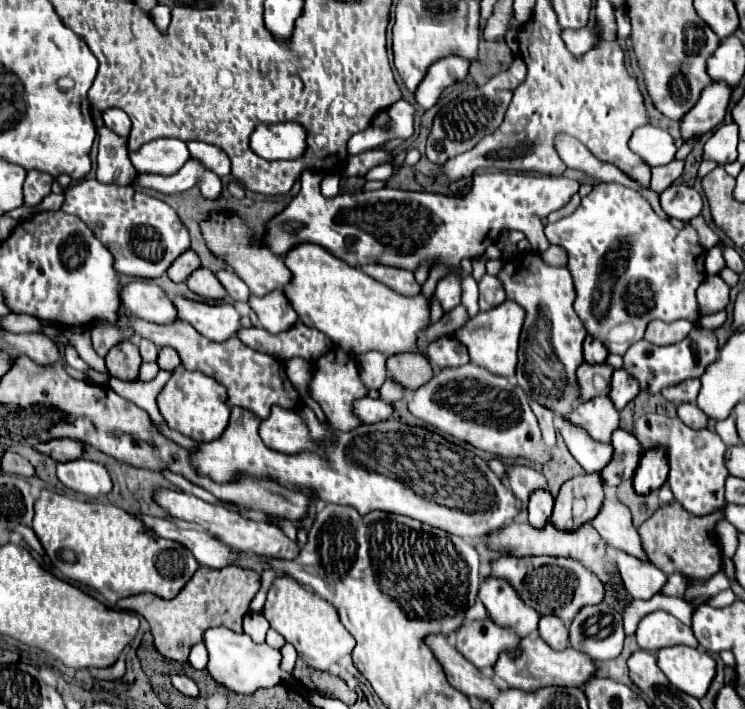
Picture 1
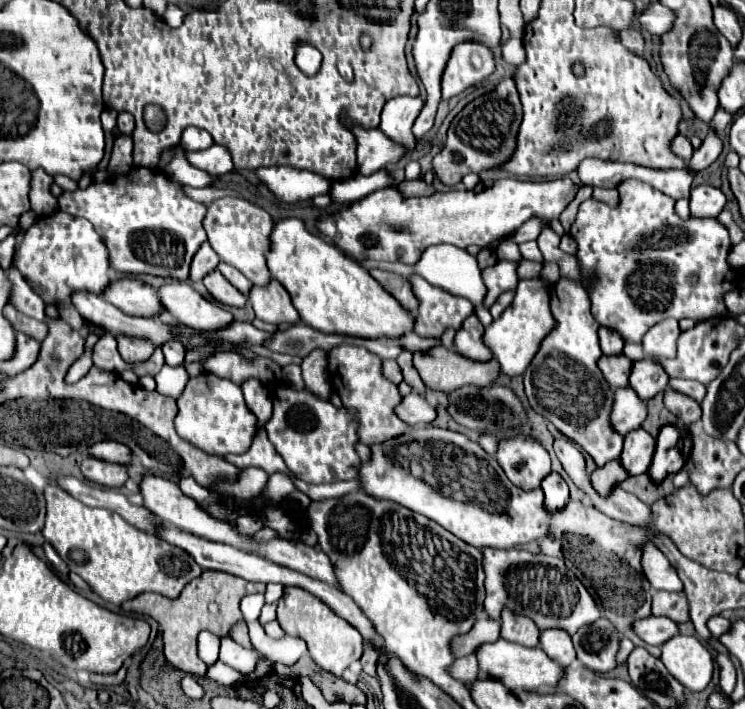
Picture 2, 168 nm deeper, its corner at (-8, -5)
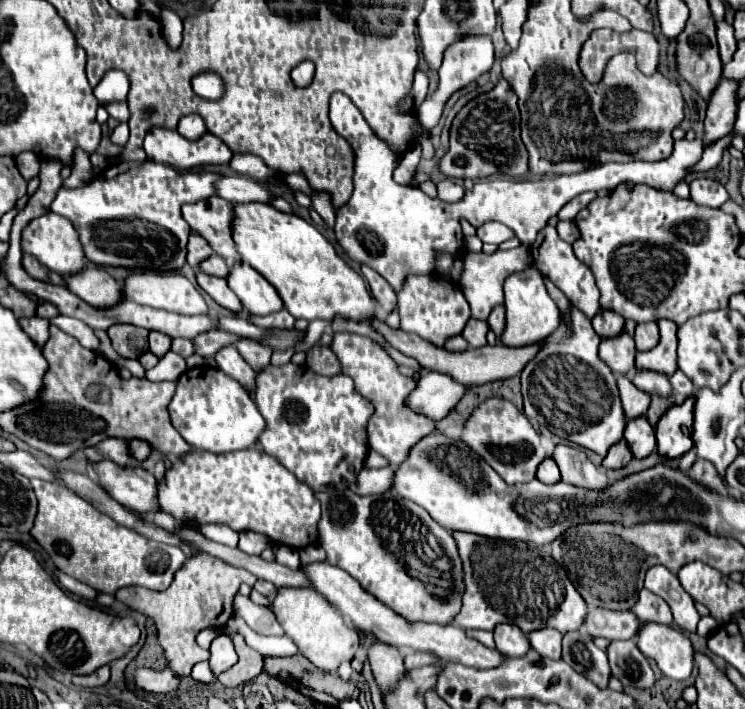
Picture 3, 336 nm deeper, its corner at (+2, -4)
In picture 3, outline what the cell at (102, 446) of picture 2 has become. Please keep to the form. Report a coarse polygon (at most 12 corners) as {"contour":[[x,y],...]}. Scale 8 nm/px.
{"contour":[[131,440],[131,456],[145,460],[151,446],[145,440]]}

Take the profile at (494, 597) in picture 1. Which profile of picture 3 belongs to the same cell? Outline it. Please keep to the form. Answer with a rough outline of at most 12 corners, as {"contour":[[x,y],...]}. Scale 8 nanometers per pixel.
{"contour":[[513,624],[495,628],[497,650],[521,658],[531,648],[521,628]]}

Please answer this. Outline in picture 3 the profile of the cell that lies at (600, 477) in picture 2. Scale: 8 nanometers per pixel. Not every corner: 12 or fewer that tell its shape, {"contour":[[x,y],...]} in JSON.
{"contour":[[623,438],[605,456],[605,468],[623,468],[633,452]]}

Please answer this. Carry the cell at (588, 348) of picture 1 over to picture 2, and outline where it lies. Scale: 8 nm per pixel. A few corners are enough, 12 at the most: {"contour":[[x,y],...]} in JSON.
{"contour":[[599,327],[603,355],[621,355],[623,339],[607,327]]}

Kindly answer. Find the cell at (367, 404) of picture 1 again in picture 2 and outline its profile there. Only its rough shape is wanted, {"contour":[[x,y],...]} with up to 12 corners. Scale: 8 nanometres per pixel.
{"contour":[[409,393],[395,407],[407,425],[431,423],[435,409],[417,393]]}

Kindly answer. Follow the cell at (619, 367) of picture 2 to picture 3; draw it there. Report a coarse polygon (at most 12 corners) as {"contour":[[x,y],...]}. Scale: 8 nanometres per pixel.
{"contour":[[627,332],[601,340],[601,360],[617,372],[633,370],[635,348]]}

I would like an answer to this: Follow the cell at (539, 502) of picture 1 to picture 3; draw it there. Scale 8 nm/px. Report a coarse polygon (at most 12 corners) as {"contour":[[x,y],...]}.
{"contour":[[551,456],[539,464],[537,478],[545,484],[561,480]]}

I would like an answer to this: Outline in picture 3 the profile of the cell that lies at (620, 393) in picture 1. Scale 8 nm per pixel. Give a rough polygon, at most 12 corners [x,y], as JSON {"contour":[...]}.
{"contour":[[659,320],[661,340],[637,354],[637,368],[677,370],[677,324]]}

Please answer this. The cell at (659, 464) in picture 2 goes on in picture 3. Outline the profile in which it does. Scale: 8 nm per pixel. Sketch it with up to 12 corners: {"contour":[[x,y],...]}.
{"contour":[[695,398],[671,406],[657,424],[657,448],[681,458],[693,448]]}

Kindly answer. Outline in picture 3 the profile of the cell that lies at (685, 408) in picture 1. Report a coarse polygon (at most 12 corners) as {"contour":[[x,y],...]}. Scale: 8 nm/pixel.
{"contour":[[635,368],[629,378],[643,392],[669,396],[661,372]]}

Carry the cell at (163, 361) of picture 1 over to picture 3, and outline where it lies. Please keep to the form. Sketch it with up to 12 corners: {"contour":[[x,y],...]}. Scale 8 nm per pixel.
{"contour":[[151,330],[149,350],[161,358],[171,348],[171,338]]}

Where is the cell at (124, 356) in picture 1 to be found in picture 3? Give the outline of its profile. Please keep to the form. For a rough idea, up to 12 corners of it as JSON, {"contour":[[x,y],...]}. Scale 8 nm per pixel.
{"contour":[[133,324],[107,330],[113,348],[125,358],[147,350],[149,330]]}

